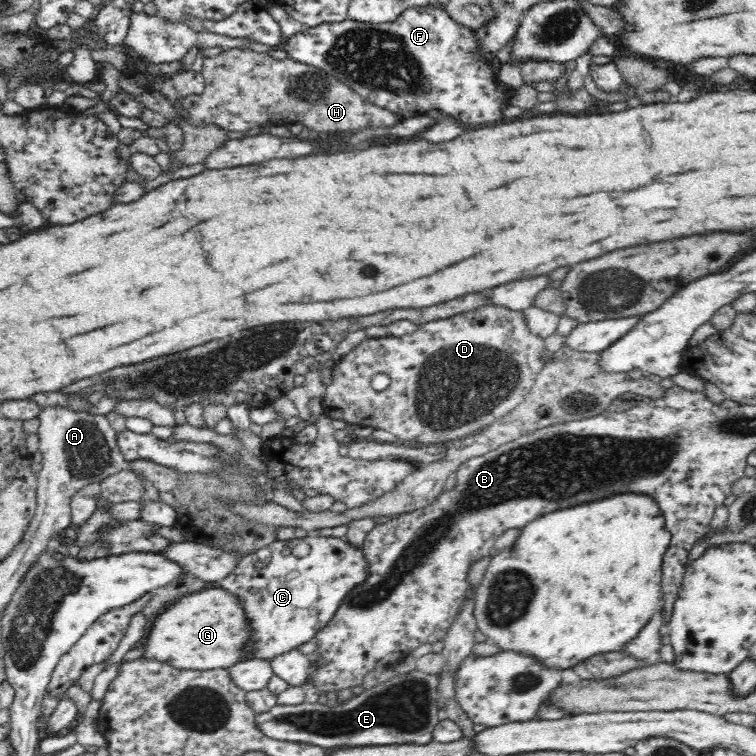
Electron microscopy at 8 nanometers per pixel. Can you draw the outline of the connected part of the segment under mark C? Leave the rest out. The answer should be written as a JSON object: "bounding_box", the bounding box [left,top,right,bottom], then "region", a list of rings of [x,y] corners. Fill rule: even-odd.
{"bounding_box":[218,536,368,662],"region":[[[306,536],[289,541],[277,540],[269,546],[241,557],[236,568],[218,582],[222,589],[238,597],[242,609],[246,612],[246,625],[250,638],[244,644],[245,656],[240,661],[260,659],[270,662],[272,659],[296,650],[301,644],[314,641],[315,636],[334,618],[350,590],[368,576],[368,561],[361,549],[352,547],[345,538]]]}

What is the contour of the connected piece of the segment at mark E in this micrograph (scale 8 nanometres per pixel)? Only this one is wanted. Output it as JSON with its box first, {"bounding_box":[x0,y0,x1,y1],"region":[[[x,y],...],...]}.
{"bounding_box":[254,669,443,748],"region":[[[415,669],[407,673],[395,674],[384,683],[377,684],[370,689],[364,689],[359,695],[353,697],[339,706],[328,706],[320,703],[303,702],[292,706],[280,704],[273,706],[262,714],[254,714],[254,721],[258,729],[268,738],[301,742],[316,745],[322,748],[336,748],[336,746],[384,746],[384,744],[428,744],[432,742],[432,730],[443,719],[442,710],[439,708],[439,677],[426,674]]]}

